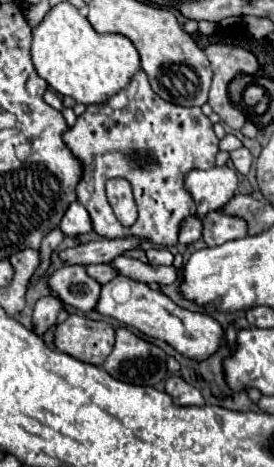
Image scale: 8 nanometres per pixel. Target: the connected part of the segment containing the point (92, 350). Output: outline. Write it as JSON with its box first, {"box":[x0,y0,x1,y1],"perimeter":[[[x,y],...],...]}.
{"box":[54,314,114,366],"perimeter":[[[70,314],[56,326],[54,344],[60,352],[76,360],[102,366],[114,346],[114,328],[106,322]]]}

